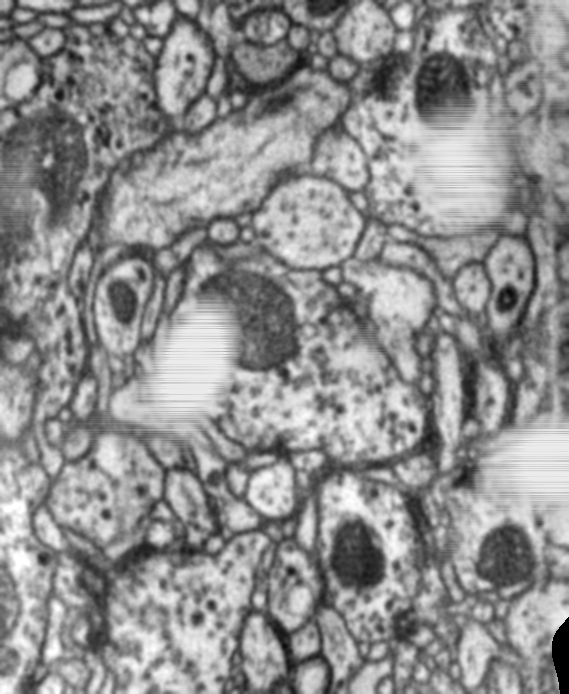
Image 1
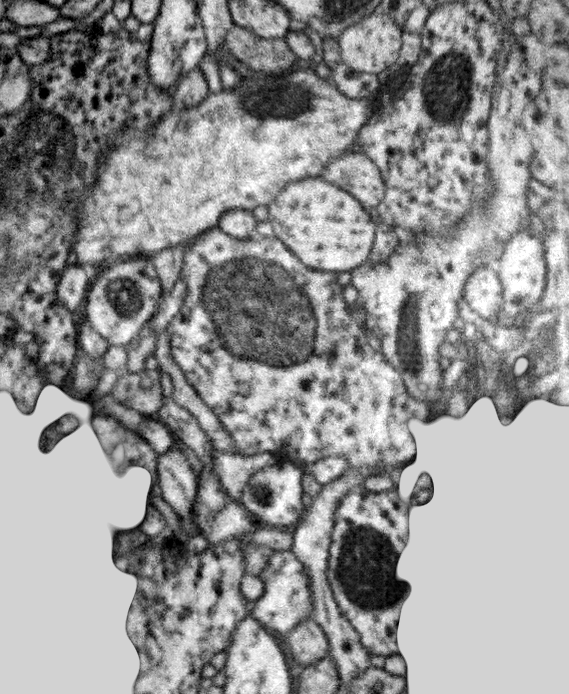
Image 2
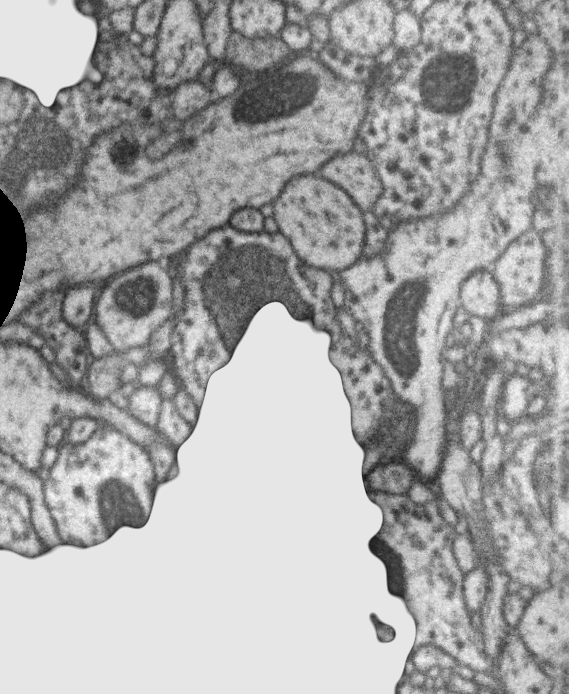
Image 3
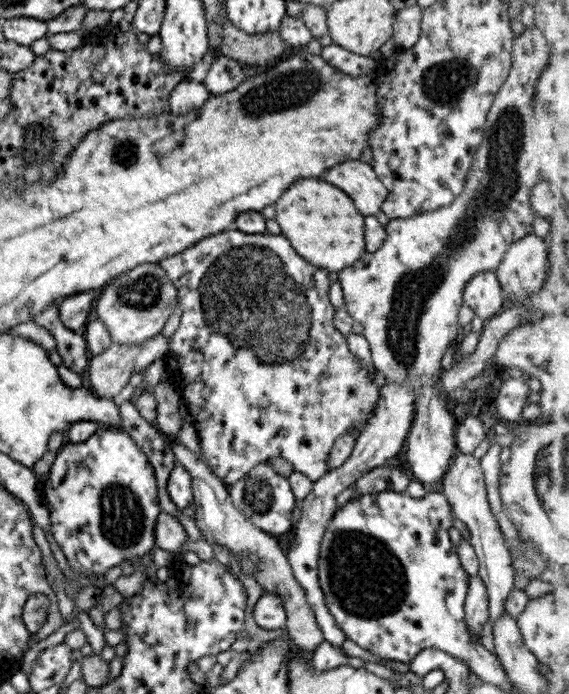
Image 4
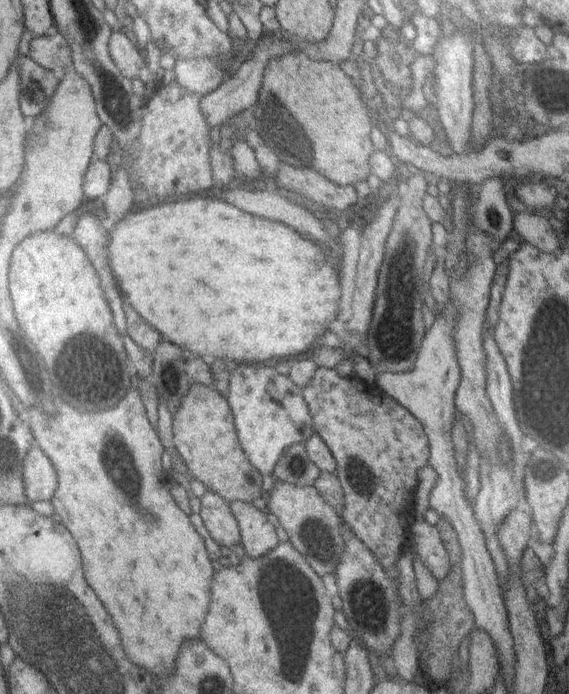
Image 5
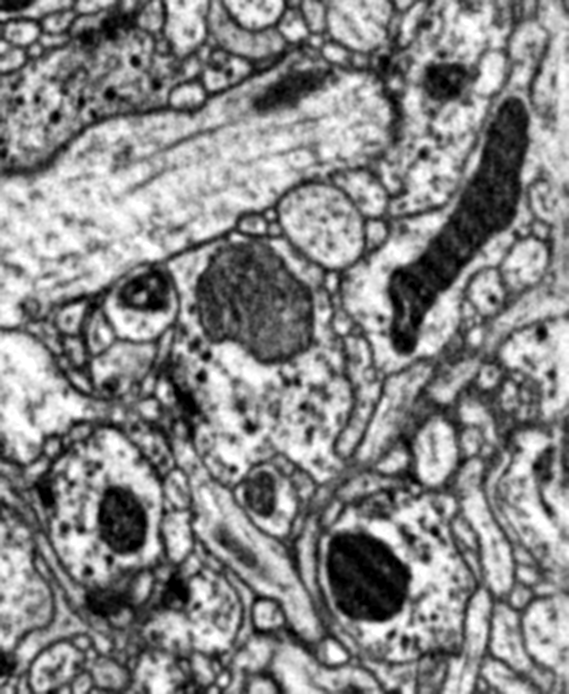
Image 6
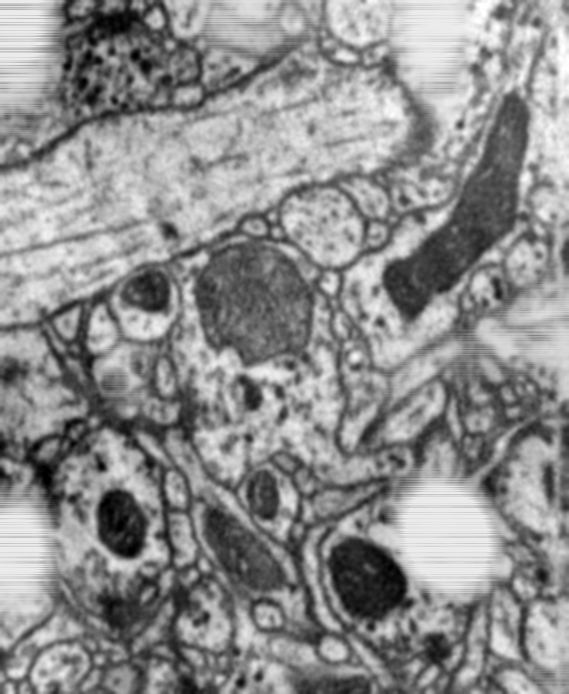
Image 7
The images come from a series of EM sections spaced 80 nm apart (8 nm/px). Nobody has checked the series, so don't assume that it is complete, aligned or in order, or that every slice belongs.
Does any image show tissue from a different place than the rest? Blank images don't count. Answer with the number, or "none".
5

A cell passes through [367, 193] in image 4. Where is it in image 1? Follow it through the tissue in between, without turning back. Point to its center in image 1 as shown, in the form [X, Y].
[335, 155]

